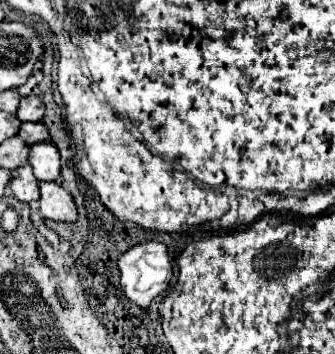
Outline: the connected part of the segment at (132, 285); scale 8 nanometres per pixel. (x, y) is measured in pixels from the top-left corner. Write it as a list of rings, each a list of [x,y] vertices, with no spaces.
[[[157,240],[135,244],[133,248],[129,248],[127,252],[123,252],[119,256],[117,266],[121,272],[121,286],[123,286],[125,296],[141,308],[149,308],[151,300],[169,288],[169,282],[173,276],[173,266],[171,266],[167,246],[163,242],[157,242]]]

